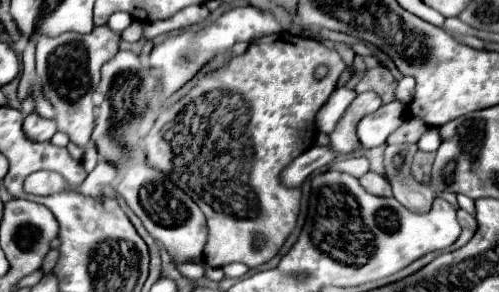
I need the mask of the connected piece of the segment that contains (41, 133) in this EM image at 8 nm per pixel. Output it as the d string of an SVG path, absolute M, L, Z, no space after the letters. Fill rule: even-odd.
M33 112L23 120L23 132L33 142L47 142L57 132L57 128L53 120L45 120Z

